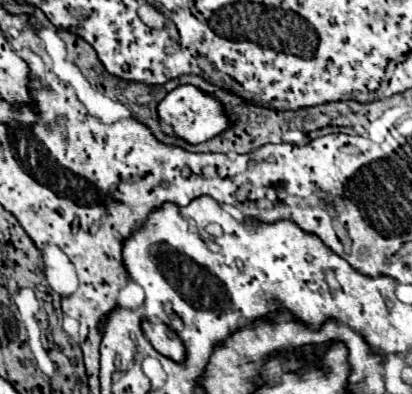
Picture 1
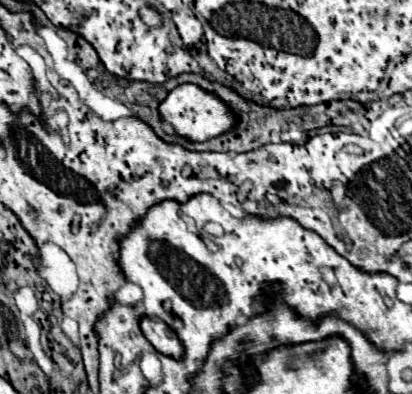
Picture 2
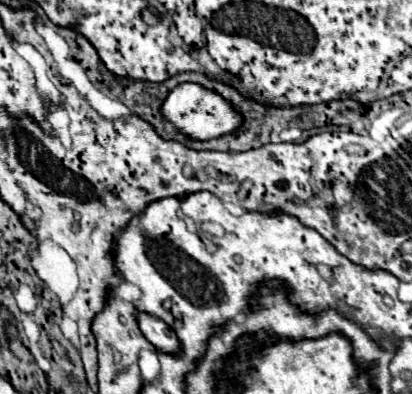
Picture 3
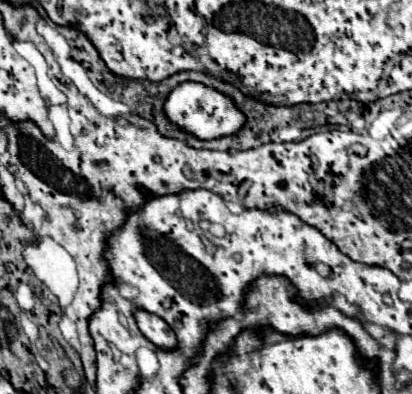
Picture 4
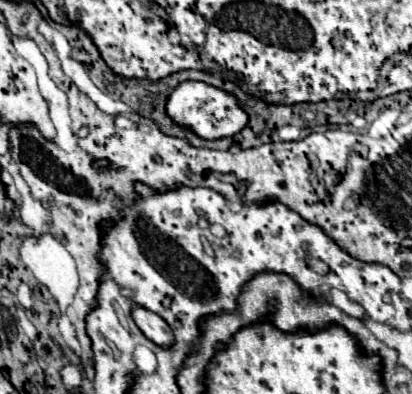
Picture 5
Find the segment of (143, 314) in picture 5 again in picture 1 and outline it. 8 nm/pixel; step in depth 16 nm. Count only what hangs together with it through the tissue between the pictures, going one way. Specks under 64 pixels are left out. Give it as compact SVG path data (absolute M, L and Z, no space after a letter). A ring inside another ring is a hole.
M144 320L142 322L142 332L160 354L164 354L164 356L168 356L176 362L184 360L184 346L180 344L180 338L166 324Z

